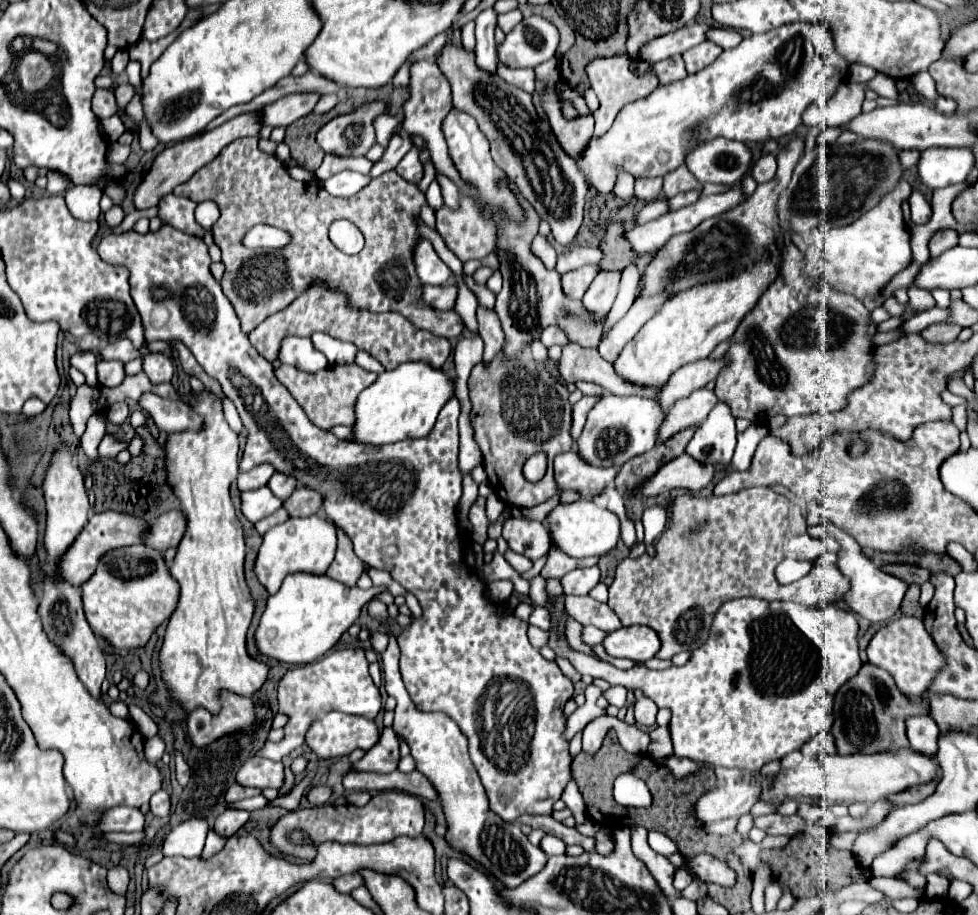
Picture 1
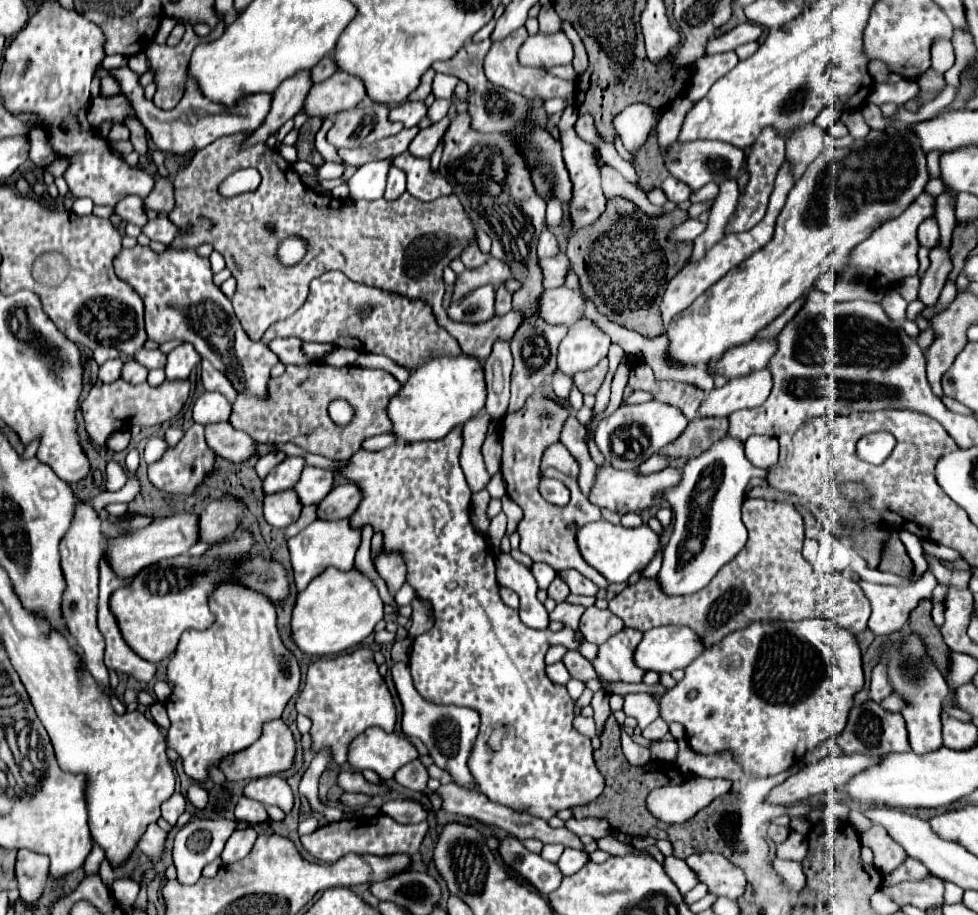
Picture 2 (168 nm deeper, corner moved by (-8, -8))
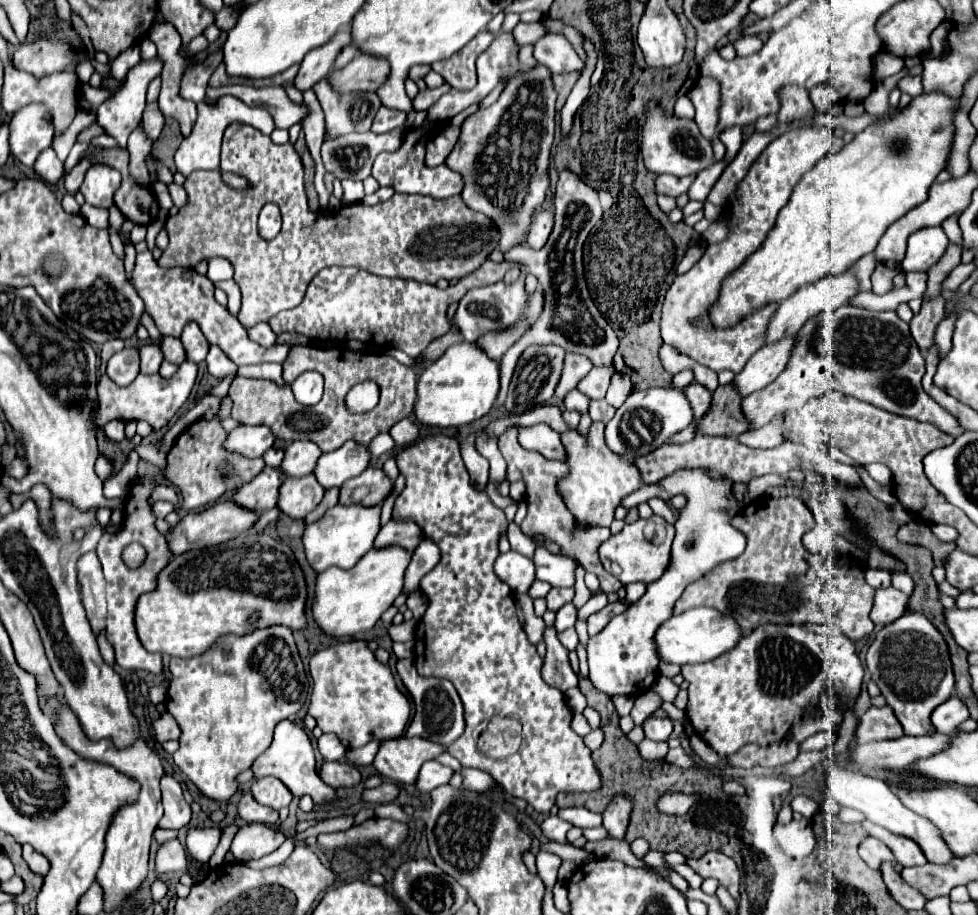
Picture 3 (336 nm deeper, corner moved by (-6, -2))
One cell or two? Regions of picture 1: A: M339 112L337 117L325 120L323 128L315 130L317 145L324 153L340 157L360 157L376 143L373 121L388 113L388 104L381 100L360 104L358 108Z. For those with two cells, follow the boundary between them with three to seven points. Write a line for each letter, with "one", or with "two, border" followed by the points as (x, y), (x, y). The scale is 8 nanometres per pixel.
A: one

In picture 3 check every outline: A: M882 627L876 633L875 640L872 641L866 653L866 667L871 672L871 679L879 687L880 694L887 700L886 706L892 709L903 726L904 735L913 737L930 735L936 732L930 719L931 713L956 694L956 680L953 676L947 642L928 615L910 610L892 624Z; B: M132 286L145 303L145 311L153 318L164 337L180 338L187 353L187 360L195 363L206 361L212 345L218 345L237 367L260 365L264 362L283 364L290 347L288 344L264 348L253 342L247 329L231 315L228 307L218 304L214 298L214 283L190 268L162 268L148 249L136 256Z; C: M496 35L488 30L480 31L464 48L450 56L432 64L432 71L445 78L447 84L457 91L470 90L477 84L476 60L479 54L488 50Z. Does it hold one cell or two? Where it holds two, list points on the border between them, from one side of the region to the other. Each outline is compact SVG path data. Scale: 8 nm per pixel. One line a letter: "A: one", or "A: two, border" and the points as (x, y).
A: one
B: two, border (180, 337), (183, 327), (189, 321), (193, 321), (204, 337), (212, 344)
C: one

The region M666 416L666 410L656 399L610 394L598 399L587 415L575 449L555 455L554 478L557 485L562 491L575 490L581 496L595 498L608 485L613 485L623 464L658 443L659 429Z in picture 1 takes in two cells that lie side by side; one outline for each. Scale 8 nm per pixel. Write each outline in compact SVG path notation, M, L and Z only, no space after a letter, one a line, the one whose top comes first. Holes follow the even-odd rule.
M606 394L603 399L598 399L588 413L575 450L590 466L620 468L630 458L644 454L658 443L659 429L666 416L666 410L656 399Z
M575 449L554 458L554 478L562 491L575 490L588 498L595 498L608 485L613 485L618 471L618 467L590 466Z

